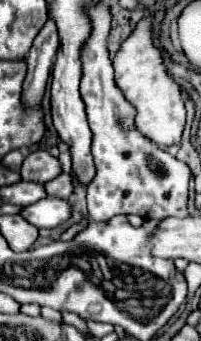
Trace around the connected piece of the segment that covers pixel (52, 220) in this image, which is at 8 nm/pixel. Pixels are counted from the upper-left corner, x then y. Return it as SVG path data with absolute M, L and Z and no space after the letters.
M45 198L45 202L35 202L33 206L25 206L21 216L27 222L33 222L37 228L55 228L71 218L71 204L61 198Z

